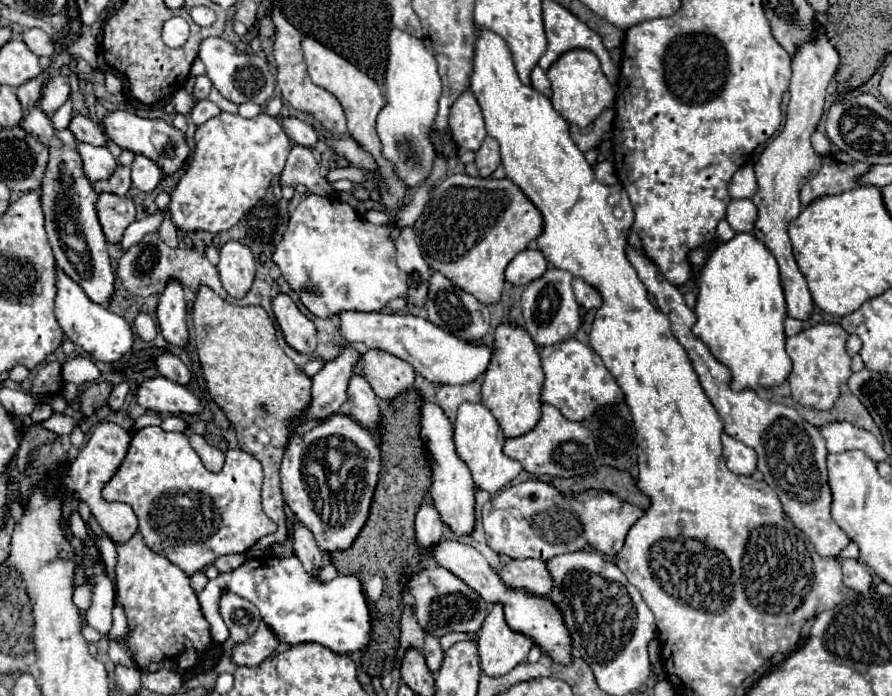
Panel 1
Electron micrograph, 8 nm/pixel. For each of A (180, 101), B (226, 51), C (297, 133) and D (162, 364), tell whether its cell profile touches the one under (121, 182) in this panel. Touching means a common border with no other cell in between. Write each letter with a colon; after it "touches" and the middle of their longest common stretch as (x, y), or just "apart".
A: apart
B: apart
C: apart
D: apart

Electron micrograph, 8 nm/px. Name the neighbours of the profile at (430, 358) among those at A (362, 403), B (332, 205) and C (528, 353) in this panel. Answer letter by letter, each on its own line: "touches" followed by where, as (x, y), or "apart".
A: apart
B: touches (360, 311)
C: touches (489, 361)

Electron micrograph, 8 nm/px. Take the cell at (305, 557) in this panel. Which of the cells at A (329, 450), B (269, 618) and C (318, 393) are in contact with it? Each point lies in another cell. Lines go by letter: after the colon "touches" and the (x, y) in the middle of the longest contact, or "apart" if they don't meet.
A: touches (313, 536)
B: touches (303, 566)
C: apart

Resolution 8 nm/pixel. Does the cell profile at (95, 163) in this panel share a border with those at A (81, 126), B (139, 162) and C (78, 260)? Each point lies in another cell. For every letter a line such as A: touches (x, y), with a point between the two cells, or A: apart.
A: touches (90, 143)
B: apart
C: touches (81, 164)

